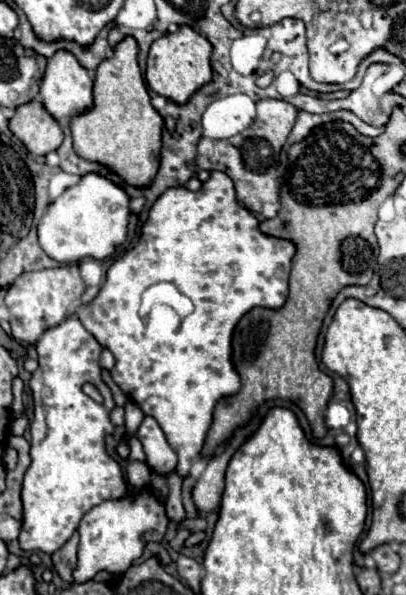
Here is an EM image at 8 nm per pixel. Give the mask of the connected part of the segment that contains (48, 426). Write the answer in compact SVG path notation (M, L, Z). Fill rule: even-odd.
M77 316L65 318L61 324L47 328L37 342L39 354L39 368L31 374L29 386L33 398L33 420L30 422L30 457L31 466L23 478L23 528L19 534L21 550L43 550L43 552L57 552L77 530L81 516L85 516L93 506L107 498L121 498L125 494L125 482L121 476L119 464L107 454L105 450L105 436L113 434L113 424L109 420L109 412L115 406L111 398L111 390L101 380L99 356L101 346L99 342L83 328ZM85 382L93 382L103 396L103 404L91 400L81 386Z

